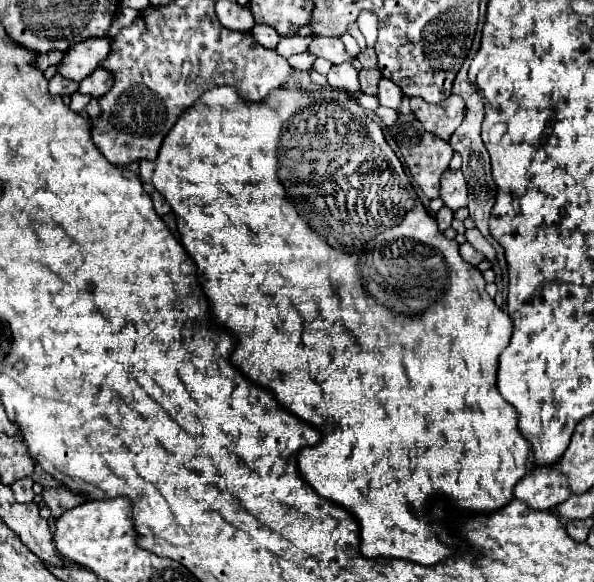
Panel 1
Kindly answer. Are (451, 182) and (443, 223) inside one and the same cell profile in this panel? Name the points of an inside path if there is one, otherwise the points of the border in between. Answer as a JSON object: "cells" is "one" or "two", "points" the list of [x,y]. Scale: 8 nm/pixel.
{"cells":"two","points":[[445,205],[448,208],[450,208],[450,210],[453,210],[455,213]]}

